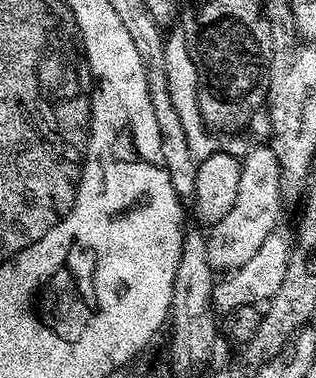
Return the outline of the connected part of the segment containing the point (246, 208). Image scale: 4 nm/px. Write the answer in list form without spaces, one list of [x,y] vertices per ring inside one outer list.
[[[273,147],[254,148],[241,157],[240,190],[236,190],[236,202],[232,210],[220,218],[220,222],[209,225],[206,236],[207,262],[214,270],[237,270],[253,258],[256,250],[268,238],[268,234],[279,227],[278,215],[282,212],[282,175]]]

